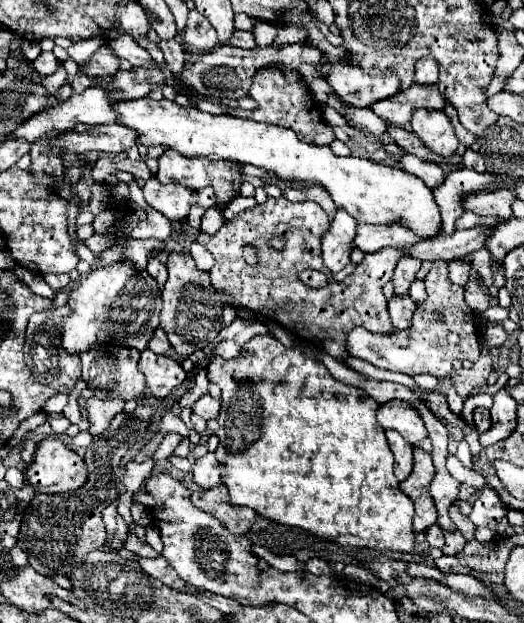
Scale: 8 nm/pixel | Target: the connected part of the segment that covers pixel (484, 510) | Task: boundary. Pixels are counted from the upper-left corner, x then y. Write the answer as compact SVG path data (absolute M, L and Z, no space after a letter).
M485 484L485 488L479 492L477 500L473 502L473 510L469 514L469 520L475 526L485 526L485 528L495 530L495 526L505 516L507 516L505 504L499 500L499 496L495 494L495 490L489 484Z

